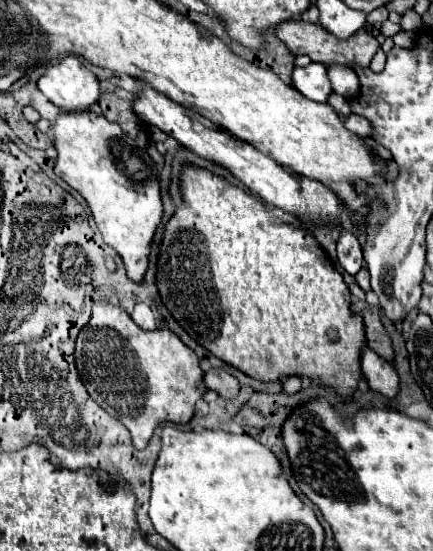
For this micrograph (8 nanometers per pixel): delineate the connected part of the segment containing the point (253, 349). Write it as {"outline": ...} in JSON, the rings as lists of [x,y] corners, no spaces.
{"outline":[[[193,163],[183,165],[181,177],[179,177],[179,191],[181,191],[183,203],[175,209],[173,217],[169,219],[169,223],[165,227],[165,235],[163,235],[163,241],[159,245],[159,255],[157,255],[159,297],[167,305],[167,309],[173,313],[173,317],[179,321],[179,325],[199,345],[209,349],[215,357],[223,359],[225,363],[237,367],[239,371],[243,371],[255,379],[275,381],[283,375],[309,375],[309,377],[319,377],[323,381],[323,385],[335,387],[339,391],[339,395],[343,395],[343,397],[351,395],[357,387],[357,381],[361,379],[359,357],[361,357],[361,345],[365,343],[365,327],[363,327],[363,321],[351,313],[351,309],[349,309],[351,307],[351,293],[349,293],[343,277],[333,267],[327,253],[317,243],[317,239],[307,229],[303,229],[295,223],[285,223],[279,217],[275,217],[273,213],[269,213],[265,209],[265,205],[257,197],[247,193],[245,189],[239,189],[239,187],[231,185],[227,179],[223,179],[207,169],[195,167]]]}

